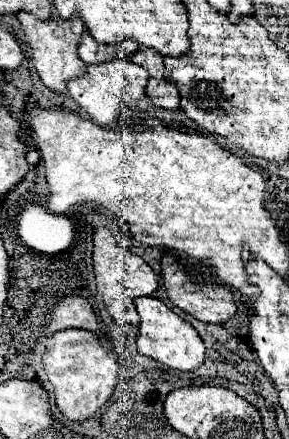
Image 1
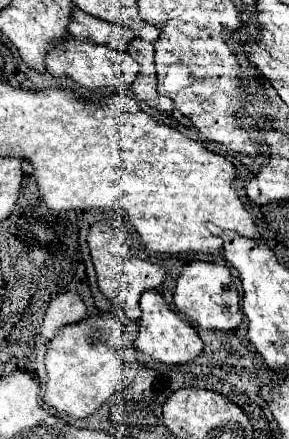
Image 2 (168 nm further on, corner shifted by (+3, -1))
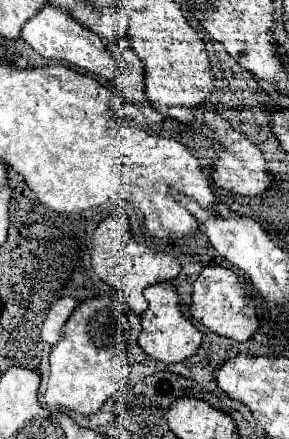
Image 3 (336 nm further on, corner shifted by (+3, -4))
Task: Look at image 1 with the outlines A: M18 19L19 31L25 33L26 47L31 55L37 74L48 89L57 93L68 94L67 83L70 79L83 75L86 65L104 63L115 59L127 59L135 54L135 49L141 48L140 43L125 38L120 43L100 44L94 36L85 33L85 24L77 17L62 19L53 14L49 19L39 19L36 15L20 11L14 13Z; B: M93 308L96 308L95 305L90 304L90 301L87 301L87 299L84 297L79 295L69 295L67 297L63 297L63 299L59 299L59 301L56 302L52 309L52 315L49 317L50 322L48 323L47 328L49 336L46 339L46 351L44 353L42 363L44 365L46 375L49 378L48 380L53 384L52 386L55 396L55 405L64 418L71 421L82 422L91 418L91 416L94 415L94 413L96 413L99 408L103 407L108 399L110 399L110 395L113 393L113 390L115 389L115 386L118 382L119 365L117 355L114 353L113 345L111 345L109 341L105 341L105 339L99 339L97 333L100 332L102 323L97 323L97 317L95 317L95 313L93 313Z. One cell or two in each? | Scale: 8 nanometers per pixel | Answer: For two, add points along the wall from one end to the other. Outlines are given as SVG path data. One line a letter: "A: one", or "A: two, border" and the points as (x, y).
A: two, border (84, 30), (78, 41), (77, 54), (86, 64)
B: two, border (96, 333), (91, 330), (74, 327), (56, 330), (49, 335)

